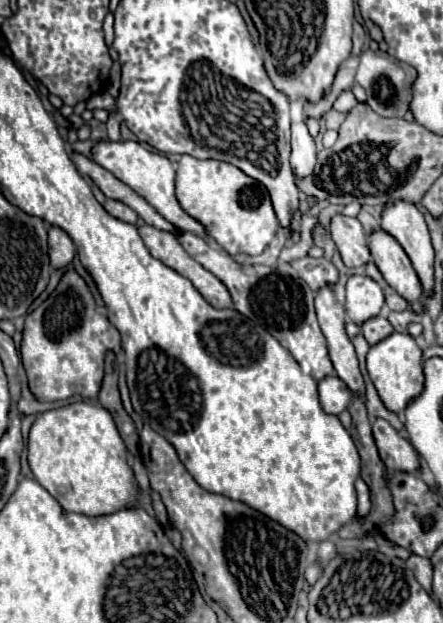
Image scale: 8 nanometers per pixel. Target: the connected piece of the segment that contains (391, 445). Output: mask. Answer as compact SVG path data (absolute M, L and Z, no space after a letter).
M377 419L373 423L373 437L387 469L407 473L421 471L421 461L413 445L407 439L403 439L385 419Z

